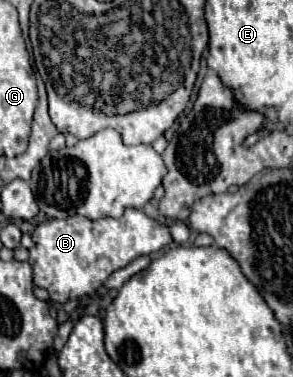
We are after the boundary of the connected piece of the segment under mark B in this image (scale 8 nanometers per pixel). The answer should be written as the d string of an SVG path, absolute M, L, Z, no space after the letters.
M127 209L121 219L101 217L91 221L81 215L67 219L47 219L31 233L33 249L29 263L33 267L33 283L49 291L53 301L79 299L99 289L105 279L141 255L167 247L173 237L167 225L147 217L141 209Z

